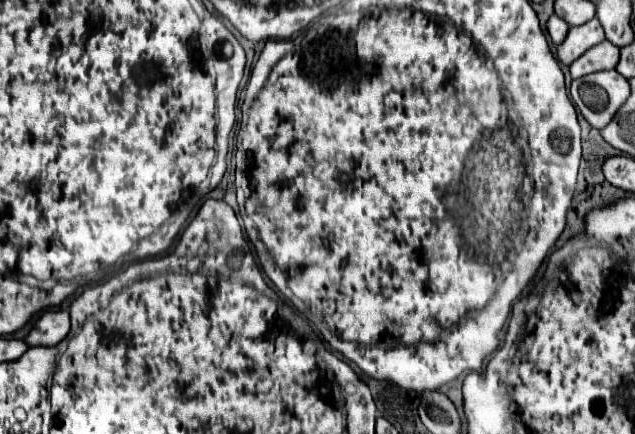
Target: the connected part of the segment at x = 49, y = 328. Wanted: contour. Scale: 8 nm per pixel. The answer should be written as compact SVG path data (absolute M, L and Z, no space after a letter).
M48 310L42 314L34 328L24 336L28 346L56 346L70 330L70 318L66 310Z

